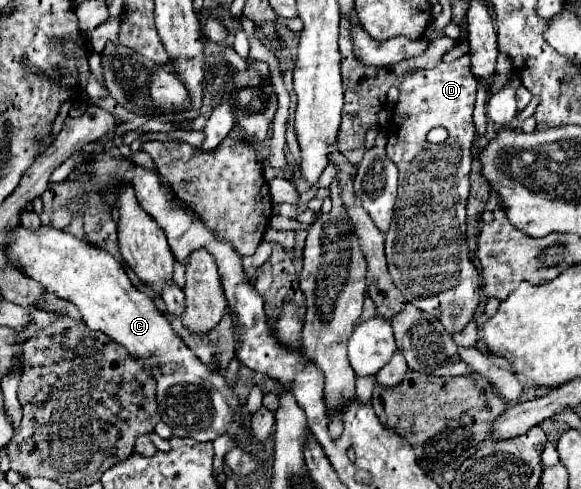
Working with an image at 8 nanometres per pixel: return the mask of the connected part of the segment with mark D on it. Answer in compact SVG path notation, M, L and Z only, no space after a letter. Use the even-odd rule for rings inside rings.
M461 56L455 62L441 62L439 66L431 68L431 70L415 70L413 74L405 76L405 80L399 84L399 100L395 104L393 110L393 118L389 124L389 144L387 144L387 156L397 164L399 168L399 194L395 200L395 216L391 220L391 228L385 234L385 256L387 256L387 264L389 264L389 272L395 280L395 284L399 286L399 290L405 294L405 298L417 306L423 312L433 314L449 334L461 332L473 318L477 306L479 306L479 272L477 268L471 264L469 254L467 254L467 242L465 242L465 204L467 204L467 196L469 196L469 172L471 172L471 148L473 148L473 140L475 140L475 124L473 124L473 104L475 104L475 92L477 92L477 82L471 76L471 68L469 68L469 56ZM435 126L443 126L449 132L449 138L443 144L431 144L427 142L427 132Z

